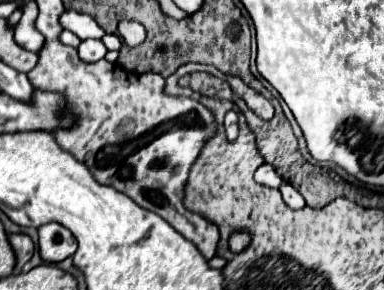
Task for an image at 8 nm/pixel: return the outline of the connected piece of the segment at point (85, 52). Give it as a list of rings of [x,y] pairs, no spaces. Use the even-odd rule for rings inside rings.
[[[82,40],[82,44],[78,46],[78,54],[84,62],[98,62],[104,58],[106,52],[108,50],[102,40]]]

